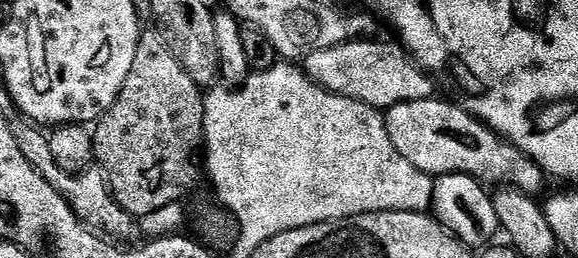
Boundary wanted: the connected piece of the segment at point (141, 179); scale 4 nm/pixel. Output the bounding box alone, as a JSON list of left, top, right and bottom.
[94,36,203,219]

